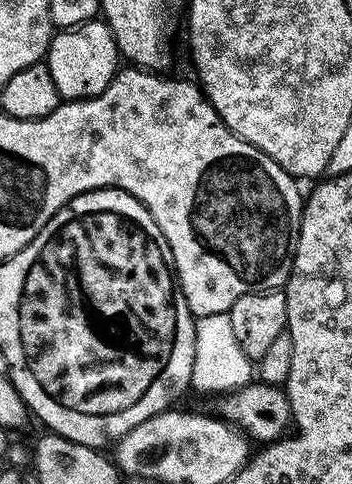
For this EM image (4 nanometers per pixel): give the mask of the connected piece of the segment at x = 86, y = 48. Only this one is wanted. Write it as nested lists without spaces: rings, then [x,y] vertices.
[[[105,21],[85,23],[79,27],[62,29],[51,38],[44,56],[46,68],[56,81],[56,89],[63,100],[95,99],[114,80],[120,70],[120,56],[114,34]]]

